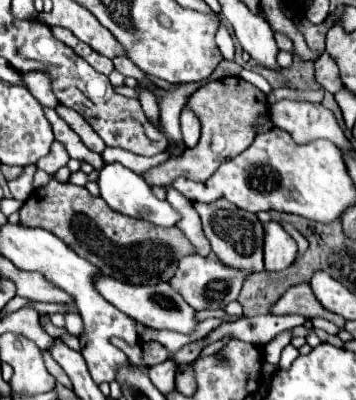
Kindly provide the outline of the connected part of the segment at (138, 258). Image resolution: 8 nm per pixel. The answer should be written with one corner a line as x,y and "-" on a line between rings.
50,180
44,188
38,188
20,208
20,224
32,228
44,228
62,238
78,256
94,262
106,276
128,284
158,284
168,282
180,258
196,254
192,242
182,234
178,226
160,228
152,224
152,230
136,230
136,220
110,210
102,198
94,198
86,188
74,184
62,184

